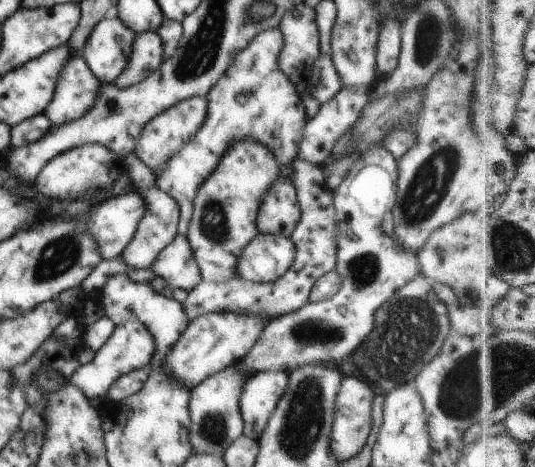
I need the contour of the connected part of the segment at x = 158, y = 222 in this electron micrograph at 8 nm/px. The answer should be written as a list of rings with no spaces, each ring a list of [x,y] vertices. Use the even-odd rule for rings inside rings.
[[[160,188],[137,190],[143,195],[147,205],[146,213],[137,227],[134,237],[121,253],[122,259],[130,266],[129,269],[146,269],[154,263],[157,255],[176,237],[179,224],[180,208],[176,200]]]

